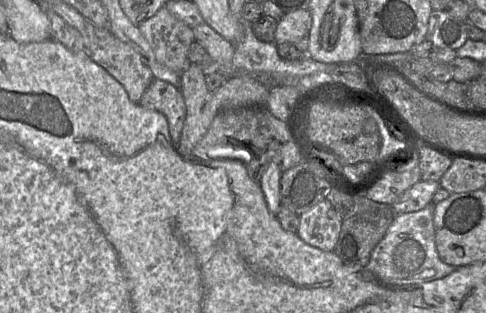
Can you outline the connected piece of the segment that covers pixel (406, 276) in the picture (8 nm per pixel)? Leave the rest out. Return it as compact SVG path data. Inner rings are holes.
M429 203L420 211L396 215L386 234L371 252L365 266L382 284L407 286L441 279L457 267L444 263L437 252L433 223L435 205Z

